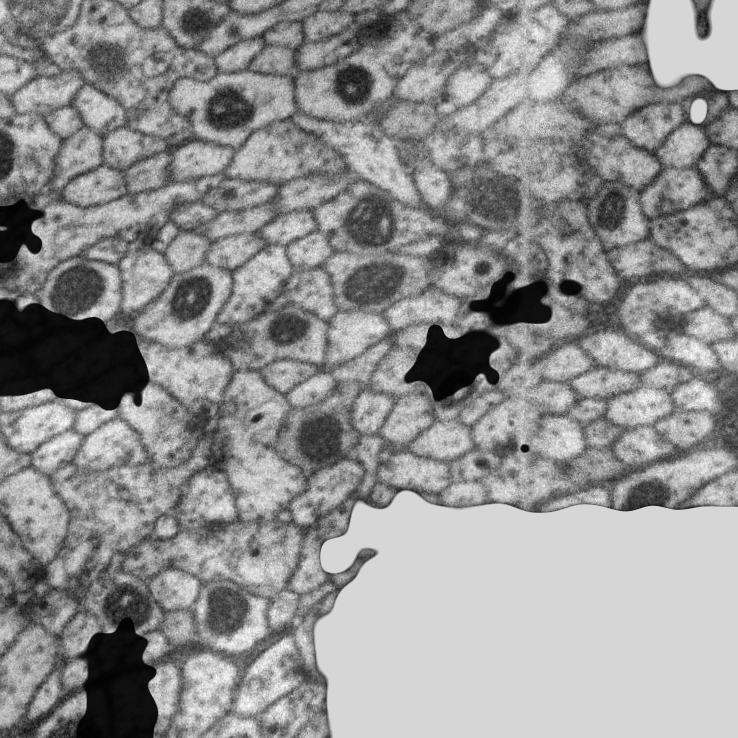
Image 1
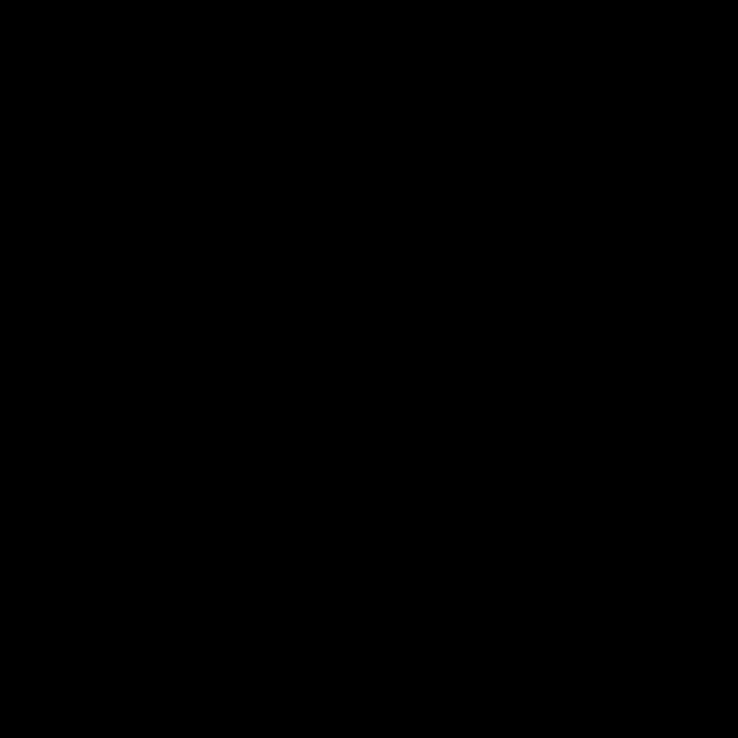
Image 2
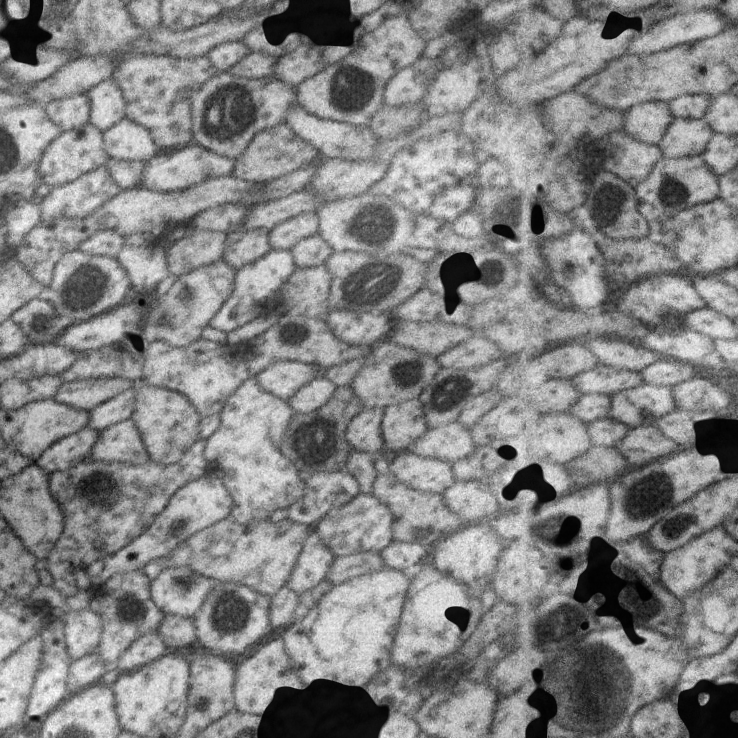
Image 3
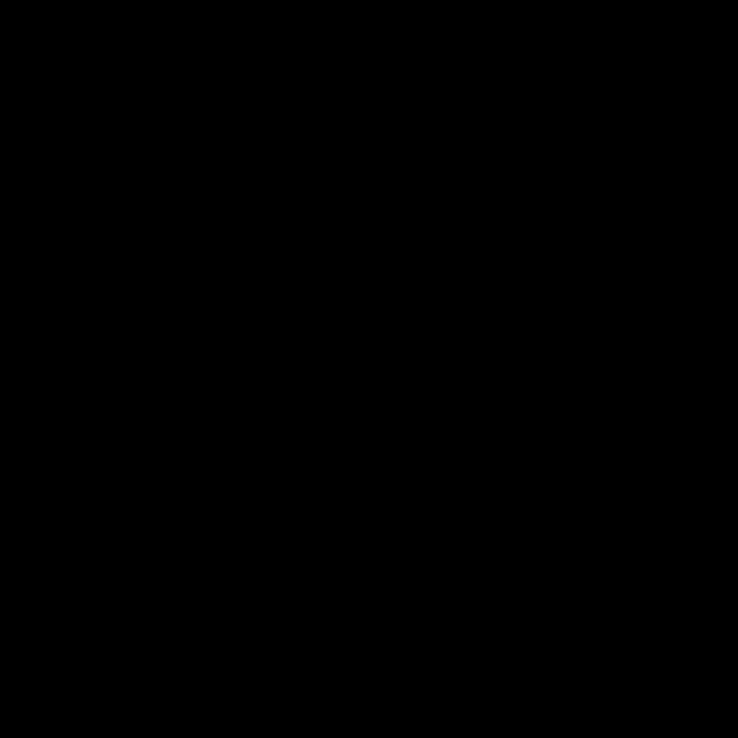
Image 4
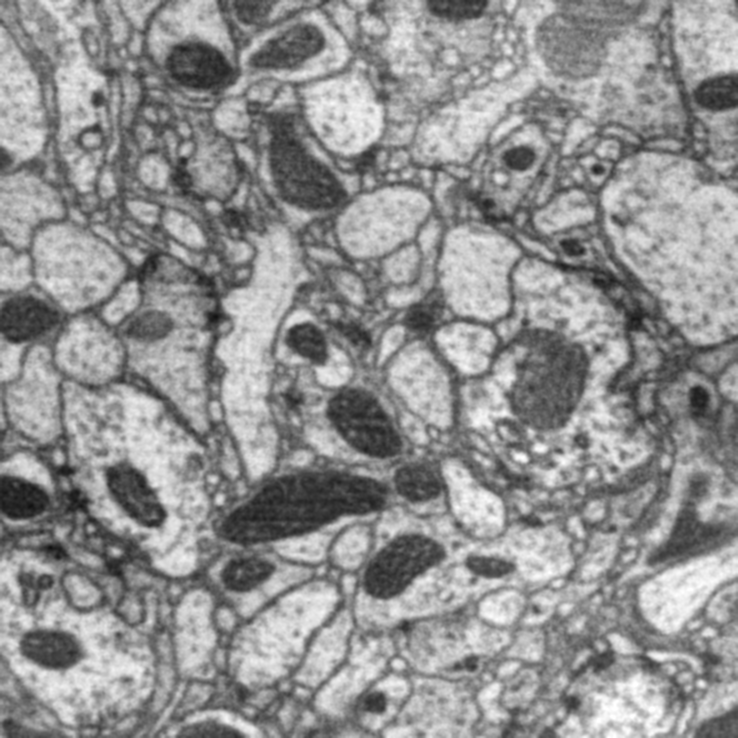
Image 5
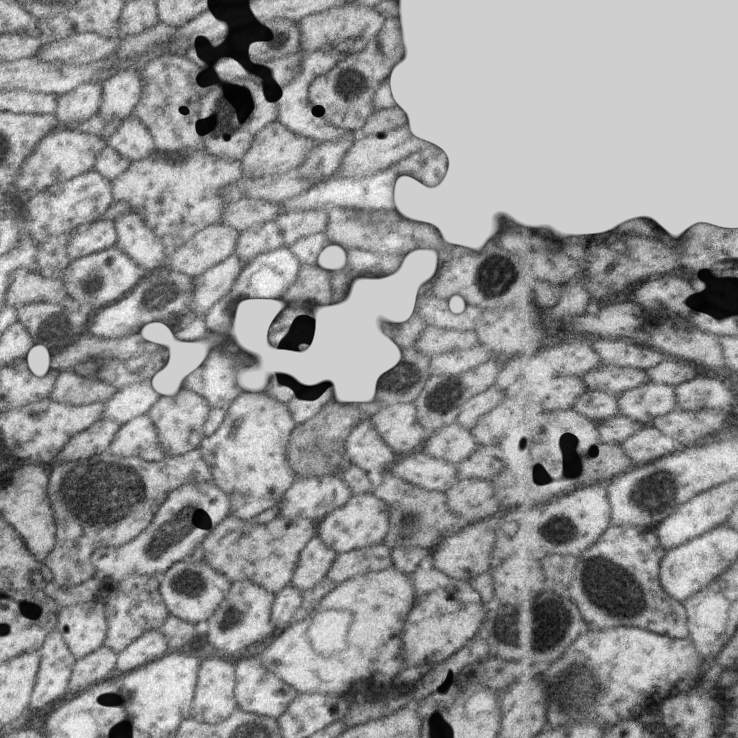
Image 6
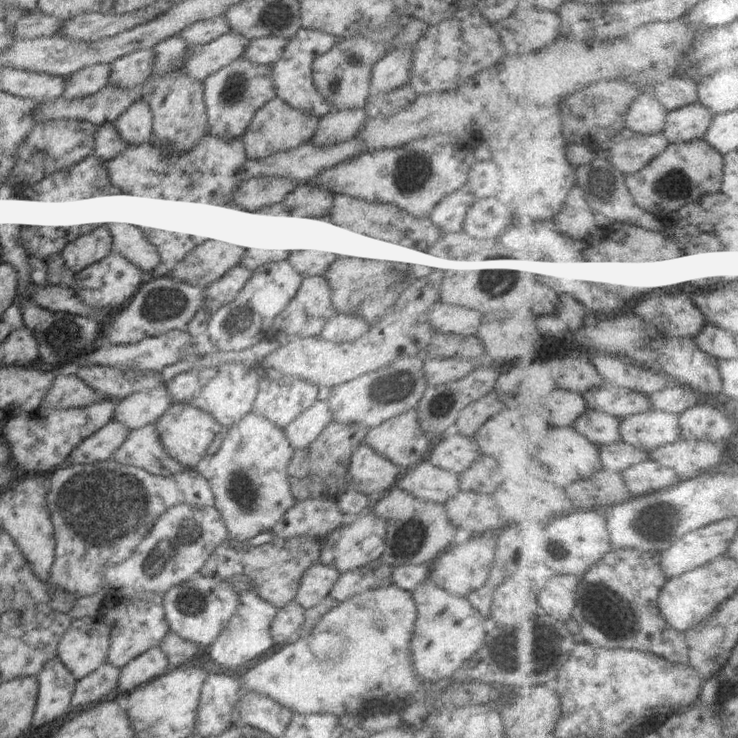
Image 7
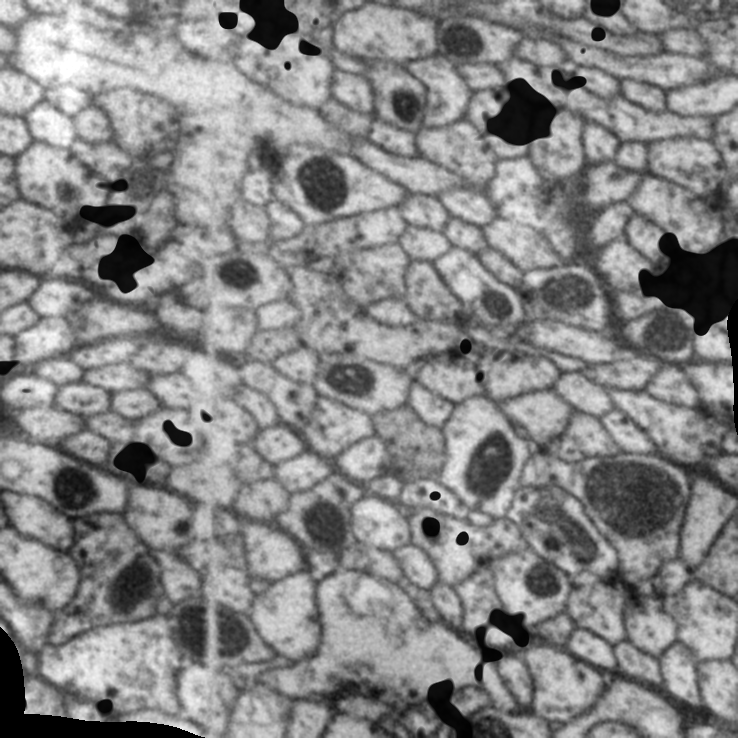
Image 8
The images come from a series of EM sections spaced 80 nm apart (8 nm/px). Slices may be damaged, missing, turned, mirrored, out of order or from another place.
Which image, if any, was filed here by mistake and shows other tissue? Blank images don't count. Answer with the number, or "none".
5

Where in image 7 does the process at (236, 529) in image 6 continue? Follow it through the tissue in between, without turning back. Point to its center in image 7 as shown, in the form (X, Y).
(274, 571)

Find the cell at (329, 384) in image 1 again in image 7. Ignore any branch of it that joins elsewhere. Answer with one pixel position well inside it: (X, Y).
(305, 429)

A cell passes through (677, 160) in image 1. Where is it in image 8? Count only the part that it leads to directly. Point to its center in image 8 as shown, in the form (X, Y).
(45, 126)

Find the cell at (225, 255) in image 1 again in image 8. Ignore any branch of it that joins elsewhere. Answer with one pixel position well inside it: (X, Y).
(461, 235)

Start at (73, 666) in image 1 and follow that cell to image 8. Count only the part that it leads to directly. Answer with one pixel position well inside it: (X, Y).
(636, 665)

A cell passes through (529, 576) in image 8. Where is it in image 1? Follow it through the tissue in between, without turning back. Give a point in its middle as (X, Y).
(174, 590)

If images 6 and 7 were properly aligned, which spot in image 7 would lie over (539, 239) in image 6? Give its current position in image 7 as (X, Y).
(539, 234)

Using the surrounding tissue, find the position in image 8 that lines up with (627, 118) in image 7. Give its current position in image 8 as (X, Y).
(110, 126)

